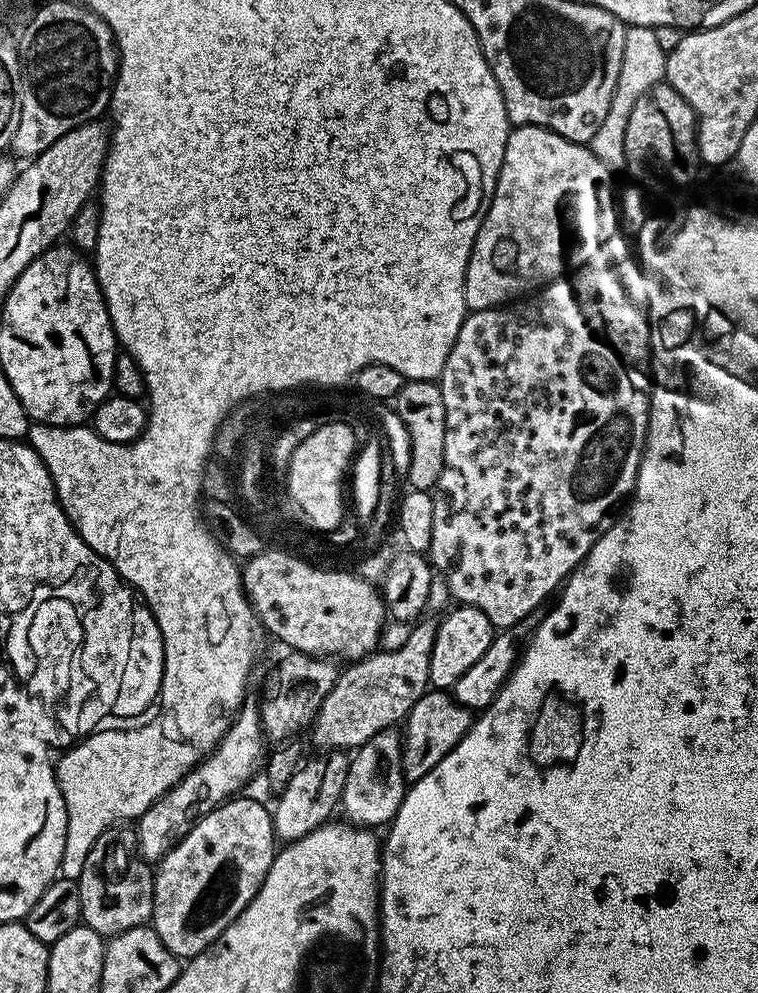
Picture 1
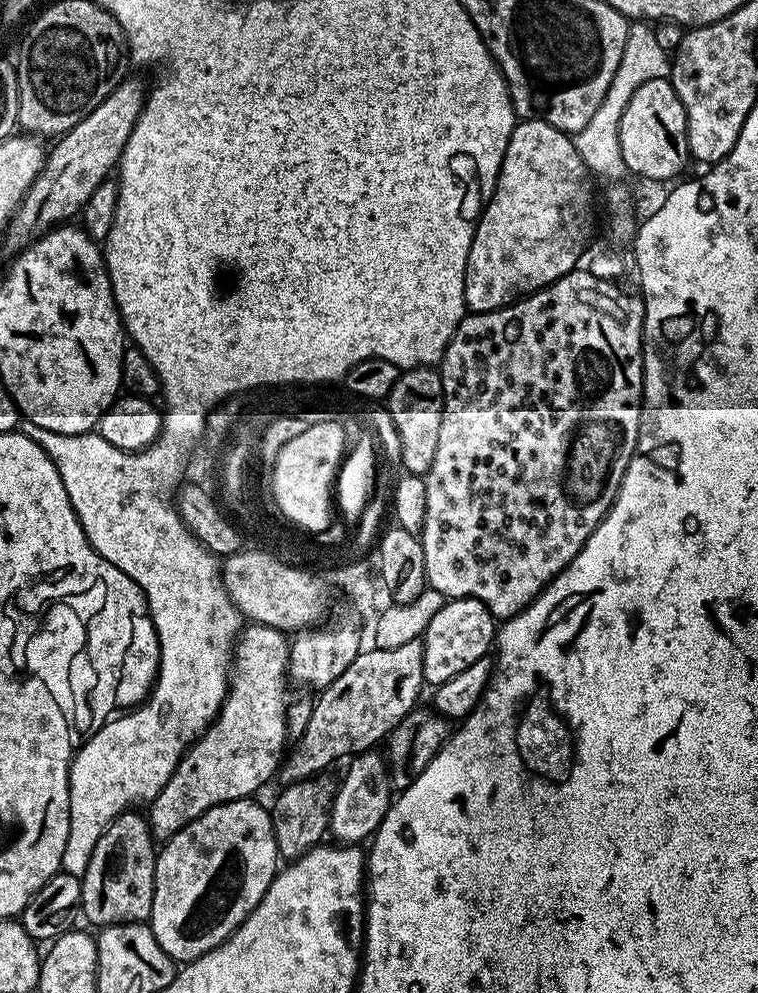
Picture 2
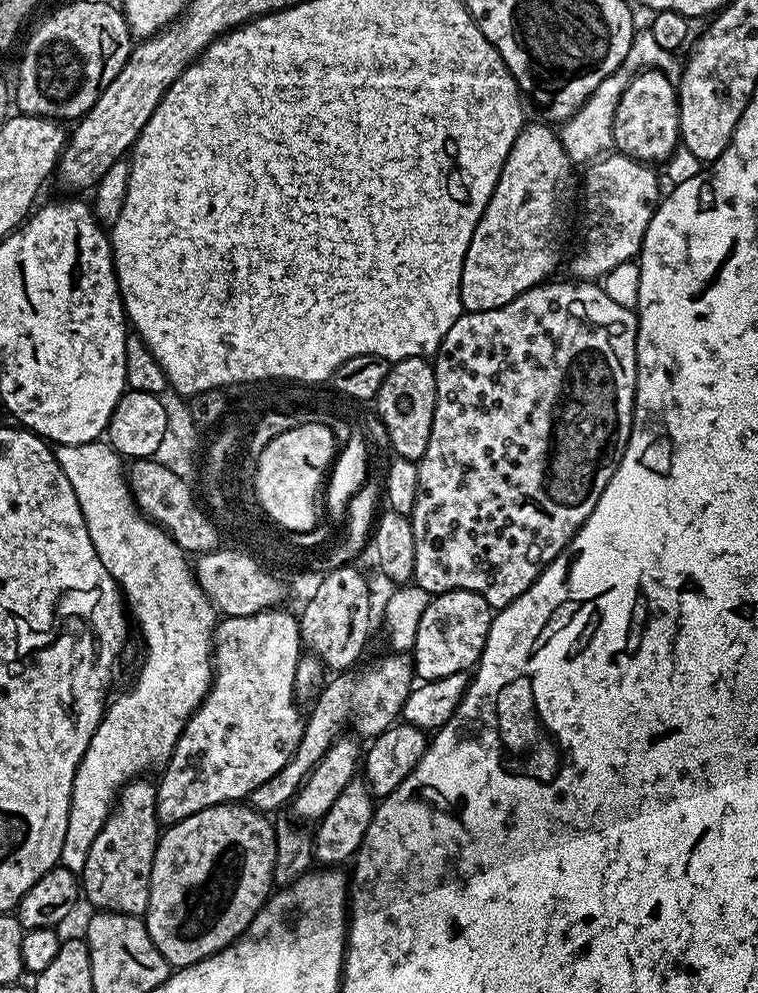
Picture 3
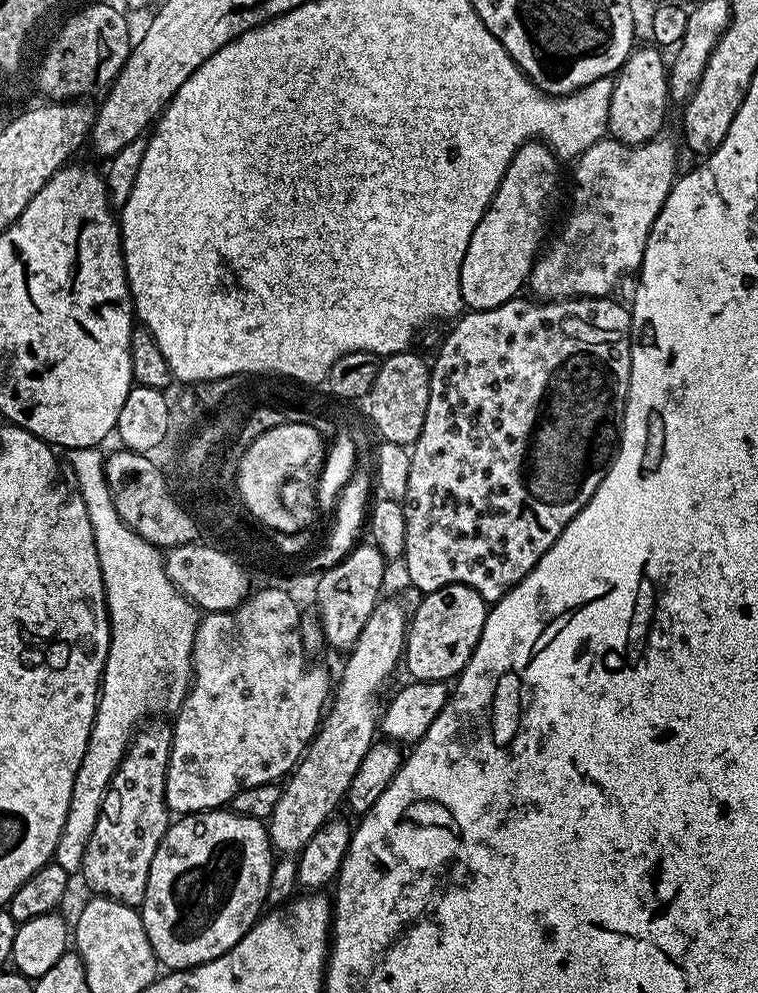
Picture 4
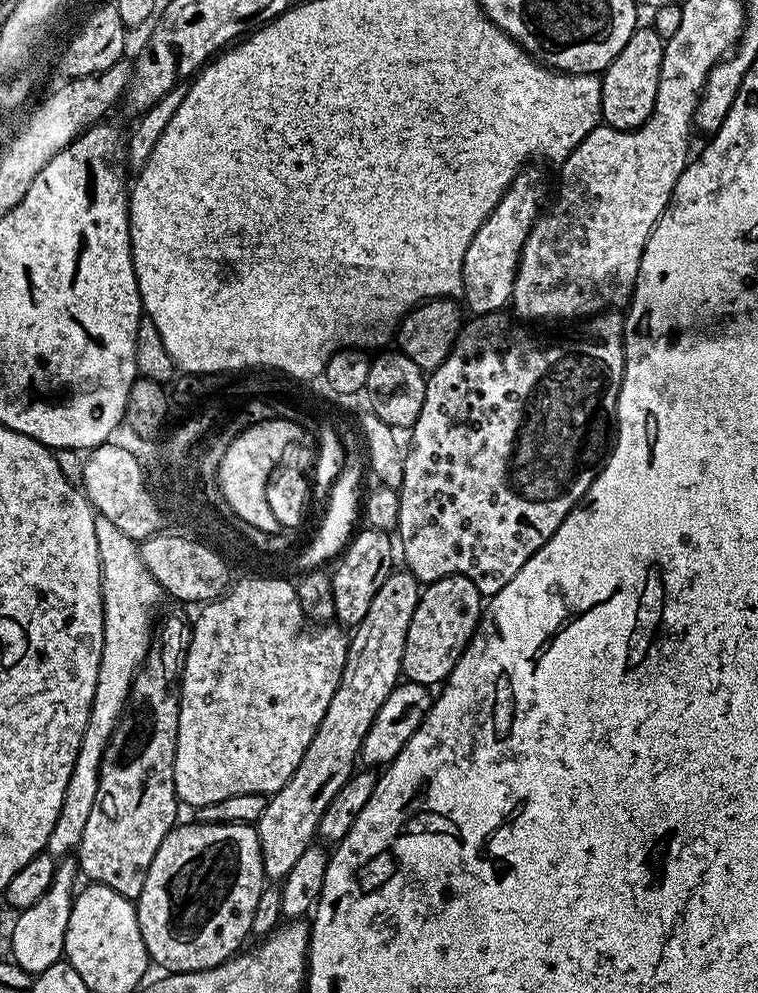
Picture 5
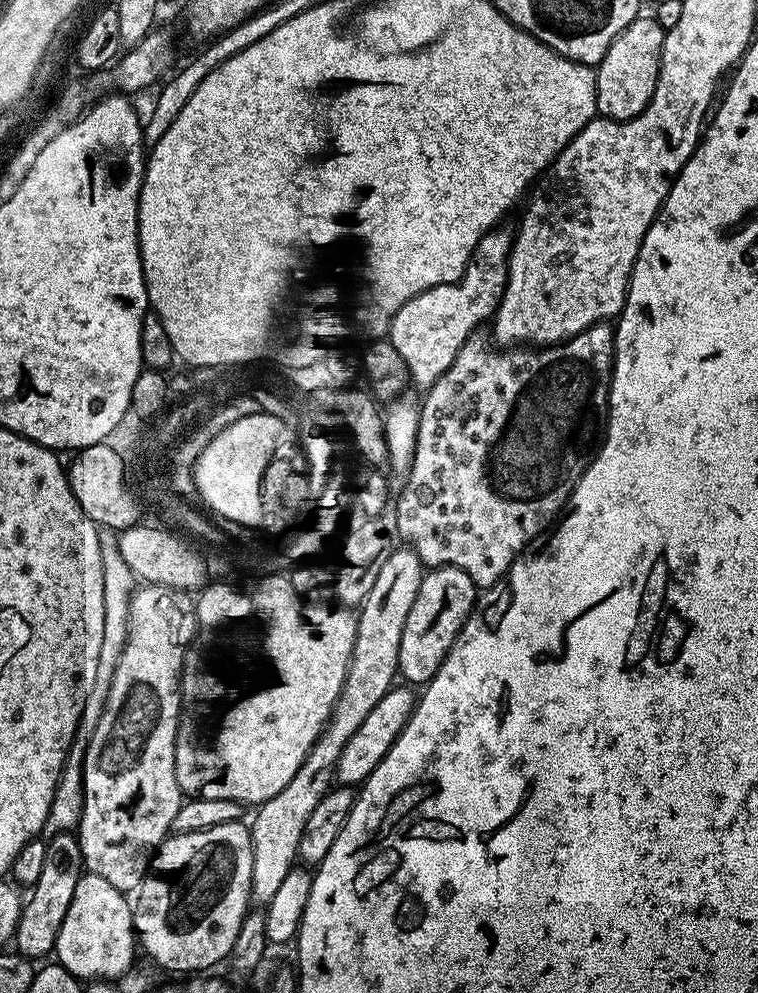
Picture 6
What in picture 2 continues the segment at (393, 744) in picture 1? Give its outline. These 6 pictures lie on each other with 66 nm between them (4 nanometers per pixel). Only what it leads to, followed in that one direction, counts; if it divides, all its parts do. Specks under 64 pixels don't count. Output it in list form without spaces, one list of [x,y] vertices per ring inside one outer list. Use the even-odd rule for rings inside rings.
[[[369,750],[353,755],[347,761],[348,769],[344,772],[344,777],[341,778],[340,784],[335,789],[332,797],[332,810],[328,813],[328,832],[333,841],[339,842],[344,846],[360,846],[375,833],[377,826],[382,822],[382,818],[388,812],[390,803],[390,781],[386,771],[385,761],[382,759],[379,751]]]

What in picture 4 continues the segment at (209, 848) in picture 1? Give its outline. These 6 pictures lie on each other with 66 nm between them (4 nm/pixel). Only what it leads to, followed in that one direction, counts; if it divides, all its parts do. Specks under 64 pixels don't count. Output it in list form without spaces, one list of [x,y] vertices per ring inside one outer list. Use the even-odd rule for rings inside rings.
[[[231,810],[195,812],[192,815],[181,815],[179,818],[173,819],[164,832],[158,850],[154,850],[154,862],[150,862],[150,874],[146,882],[146,898],[140,903],[138,909],[157,961],[163,967],[165,964],[165,969],[168,970],[187,970],[226,954],[226,950],[233,948],[252,929],[252,925],[260,919],[265,911],[268,904],[268,887],[273,863],[274,849],[272,841],[268,839],[268,830],[263,820],[256,820],[252,816],[240,816]]]

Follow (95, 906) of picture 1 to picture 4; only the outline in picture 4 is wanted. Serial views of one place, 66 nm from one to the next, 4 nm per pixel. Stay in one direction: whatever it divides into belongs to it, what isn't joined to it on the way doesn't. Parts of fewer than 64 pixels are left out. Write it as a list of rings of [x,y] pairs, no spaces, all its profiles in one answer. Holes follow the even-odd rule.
[[[160,718],[149,719],[131,737],[124,758],[104,792],[100,817],[84,851],[82,877],[95,895],[135,909],[139,909],[146,898],[150,862],[154,862],[154,850],[158,850],[170,823],[170,811],[164,795],[171,752],[172,724],[163,724]]]

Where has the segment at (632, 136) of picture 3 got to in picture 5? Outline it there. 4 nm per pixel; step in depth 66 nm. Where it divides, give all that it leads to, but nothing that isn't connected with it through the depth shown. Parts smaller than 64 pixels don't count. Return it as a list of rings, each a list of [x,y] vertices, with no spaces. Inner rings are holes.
[[[637,27],[630,42],[622,46],[618,58],[614,58],[614,62],[610,62],[610,66],[604,69],[600,76],[602,86],[600,114],[607,127],[632,132],[638,126],[642,126],[646,118],[650,118],[658,94],[658,78],[665,43],[666,41],[659,36],[655,27]]]

